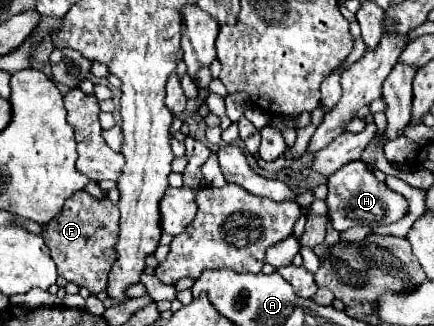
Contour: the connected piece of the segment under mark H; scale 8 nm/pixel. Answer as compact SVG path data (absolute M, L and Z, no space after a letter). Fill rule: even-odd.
M361 160L345 164L341 170L328 177L327 185L329 192L325 202L331 210L333 228L337 232L345 232L347 228L353 228L353 226L375 228L381 224L393 224L401 220L409 210L407 198L391 190L385 182L379 182Z

